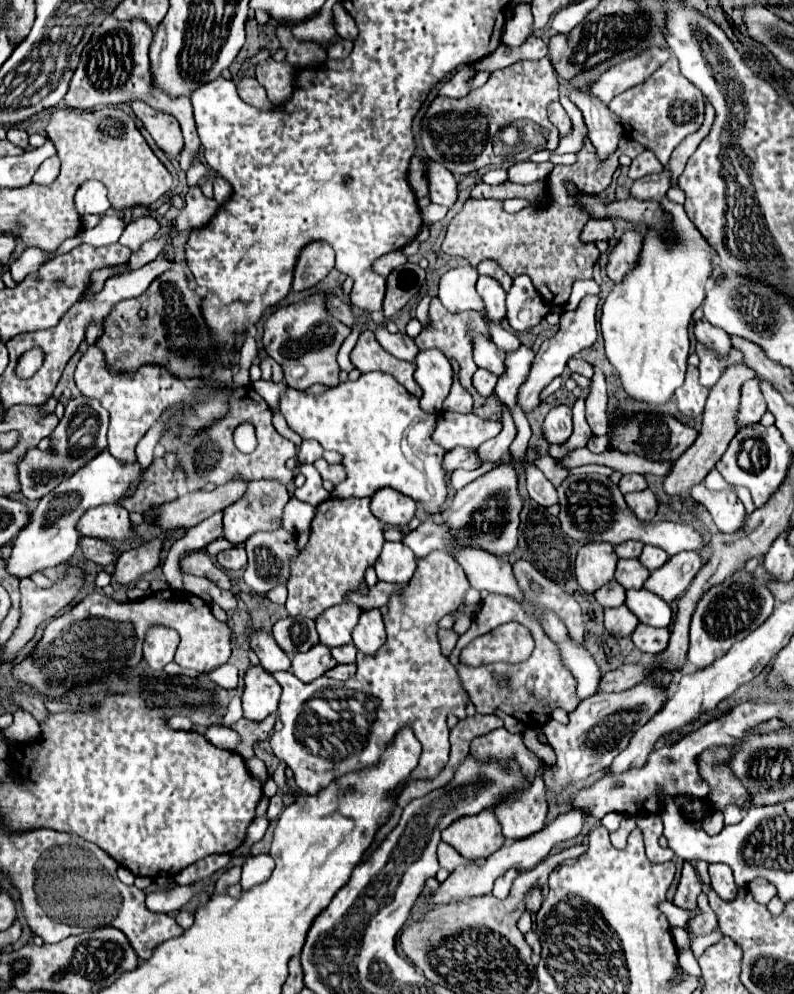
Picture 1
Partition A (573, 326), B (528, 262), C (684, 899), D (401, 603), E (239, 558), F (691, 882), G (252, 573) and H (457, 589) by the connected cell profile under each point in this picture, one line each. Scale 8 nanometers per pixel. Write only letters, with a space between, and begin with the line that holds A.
A
B
C F
D H
E
G

